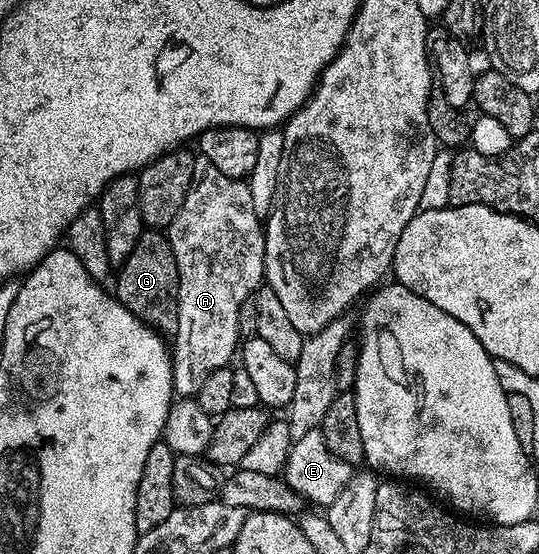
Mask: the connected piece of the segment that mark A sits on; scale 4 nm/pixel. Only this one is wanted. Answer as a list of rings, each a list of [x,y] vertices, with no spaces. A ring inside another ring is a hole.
[[[199,157],[194,164],[194,179],[190,181],[190,187],[184,196],[184,204],[180,204],[180,212],[176,212],[176,216],[171,220],[168,227],[168,237],[178,265],[178,329],[173,331],[172,334],[172,361],[174,363],[172,380],[174,381],[174,392],[178,398],[194,398],[198,393],[200,384],[204,384],[208,372],[216,372],[221,366],[230,366],[232,362],[230,357],[233,354],[235,357],[236,351],[239,349],[238,317],[240,316],[240,304],[244,304],[244,300],[248,300],[263,285],[264,240],[266,235],[263,223],[256,216],[256,208],[252,204],[249,185],[237,178],[224,176],[224,172],[219,172],[215,166],[208,164],[206,158]]]

